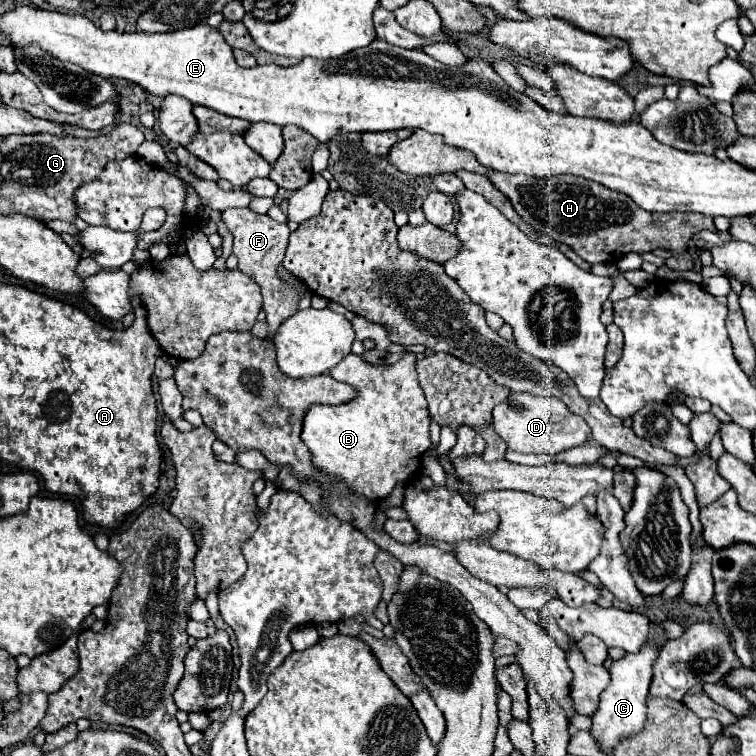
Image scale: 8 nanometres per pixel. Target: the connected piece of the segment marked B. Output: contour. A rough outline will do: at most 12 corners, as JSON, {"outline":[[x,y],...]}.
{"outline":[[416,358],[328,374],[356,386],[304,416],[312,466],[370,502],[420,476]]}

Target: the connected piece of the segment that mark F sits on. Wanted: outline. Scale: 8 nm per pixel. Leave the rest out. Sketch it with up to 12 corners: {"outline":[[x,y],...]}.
{"outline":[[228,208],[238,268],[262,288],[268,338],[308,288],[278,276],[290,228]]}

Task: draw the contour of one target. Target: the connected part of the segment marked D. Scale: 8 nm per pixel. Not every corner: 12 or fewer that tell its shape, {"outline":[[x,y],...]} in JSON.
{"outline":[[512,392],[494,430],[514,452],[558,454],[590,428],[558,398]]}

